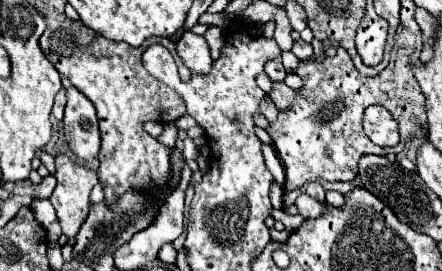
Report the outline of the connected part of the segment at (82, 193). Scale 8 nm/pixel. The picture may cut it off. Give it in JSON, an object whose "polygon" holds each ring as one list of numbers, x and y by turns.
{"polygon":[[67,155,55,157,55,169,57,185,51,195,51,203,57,211,63,233,73,237,85,221,89,211,89,193,93,185,99,183,99,175,95,169,73,163]]}

